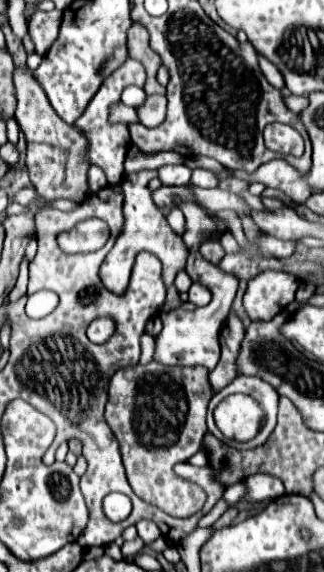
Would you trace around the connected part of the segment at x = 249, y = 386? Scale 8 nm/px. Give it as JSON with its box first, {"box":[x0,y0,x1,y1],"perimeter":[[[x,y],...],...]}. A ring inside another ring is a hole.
{"box":[207,375,279,449],"perimeter":[[[239,375],[233,383],[229,383],[225,389],[221,389],[219,393],[215,393],[215,395],[211,397],[211,401],[209,401],[209,411],[207,411],[207,429],[209,429],[219,441],[223,441],[223,443],[229,445],[229,447],[235,447],[235,449],[255,449],[255,447],[263,445],[263,443],[269,439],[269,435],[273,433],[273,429],[275,429],[275,425],[277,425],[277,399],[279,399],[277,391],[275,391],[269,383],[265,383],[263,379],[259,379],[259,377],[241,377],[241,375]],[[231,393],[247,393],[247,395],[255,397],[255,399],[261,403],[263,411],[267,413],[267,423],[265,423],[265,427],[263,427],[261,433],[259,433],[257,437],[253,437],[251,441],[239,443],[239,441],[227,439],[227,437],[217,429],[217,425],[215,425],[215,421],[213,421],[213,409],[217,407],[217,403],[219,403],[221,399],[225,399],[225,397],[231,395]]]}

